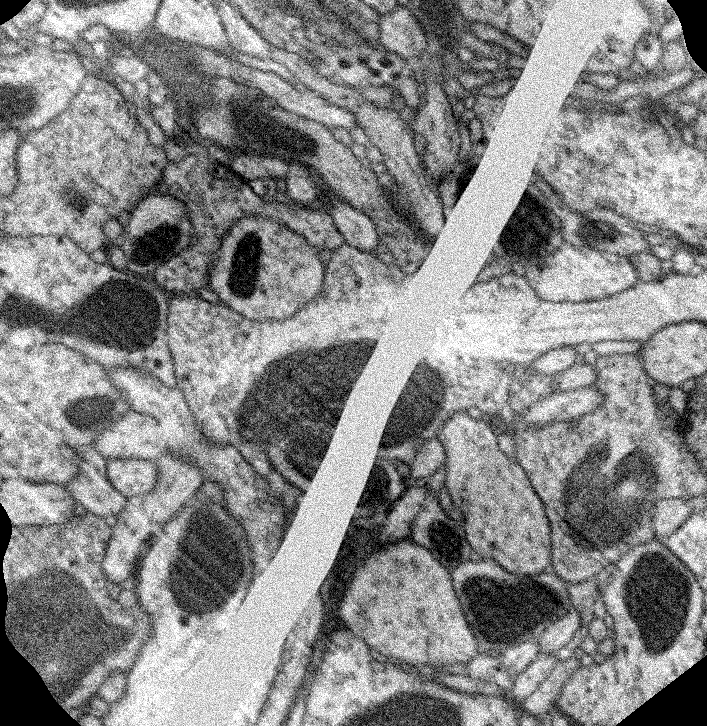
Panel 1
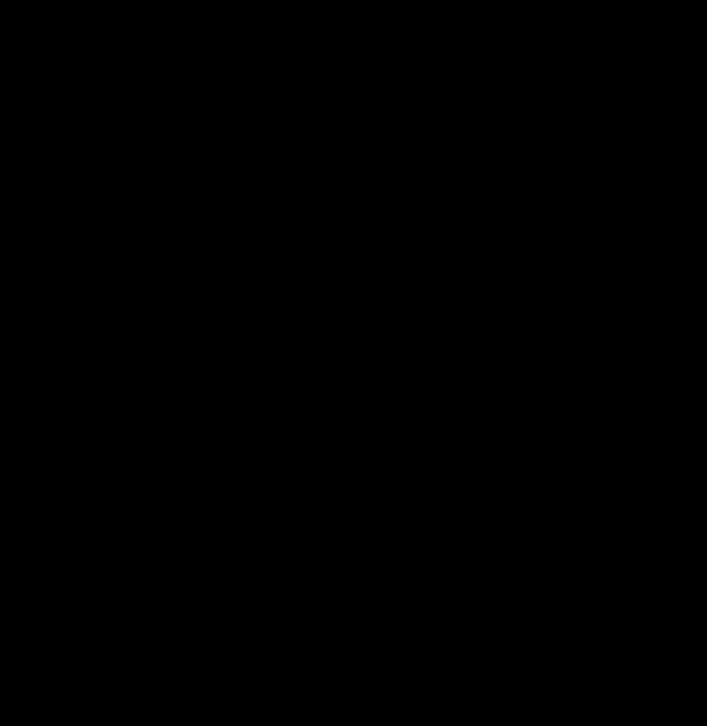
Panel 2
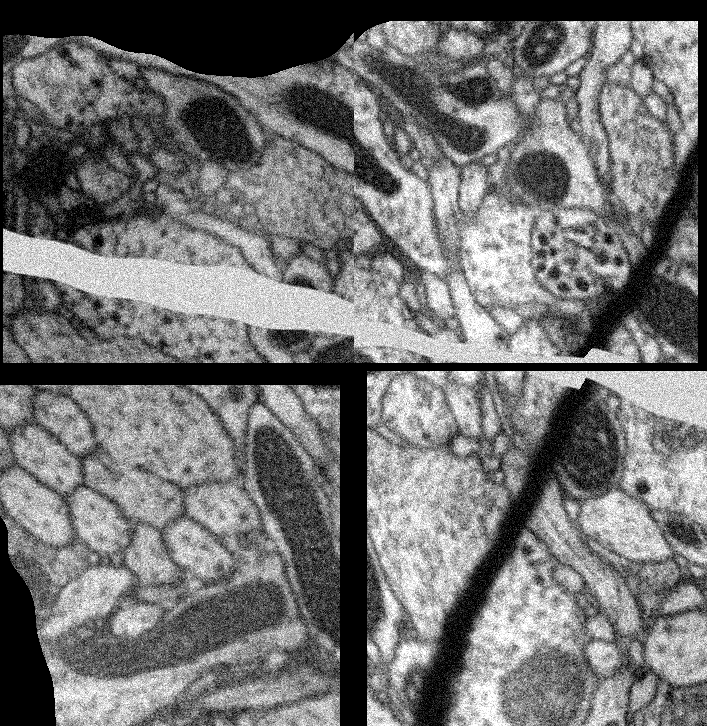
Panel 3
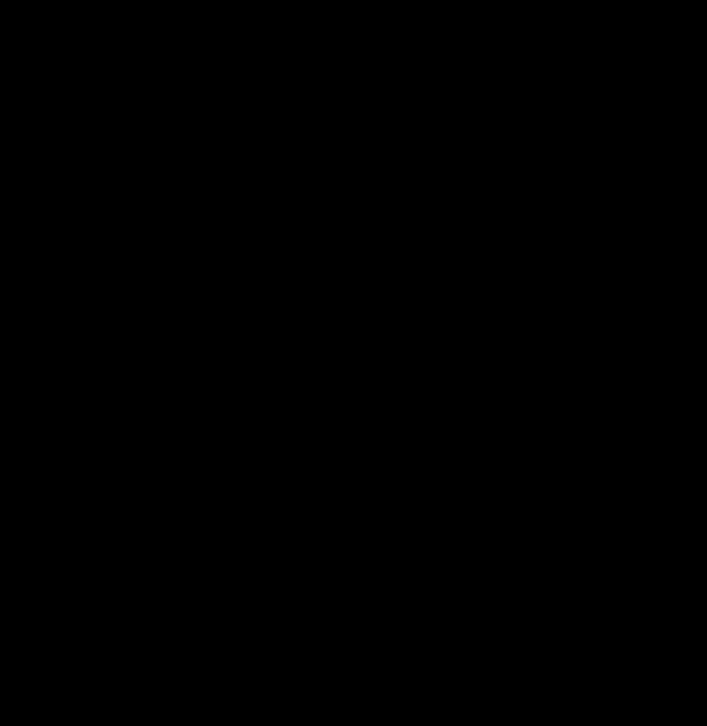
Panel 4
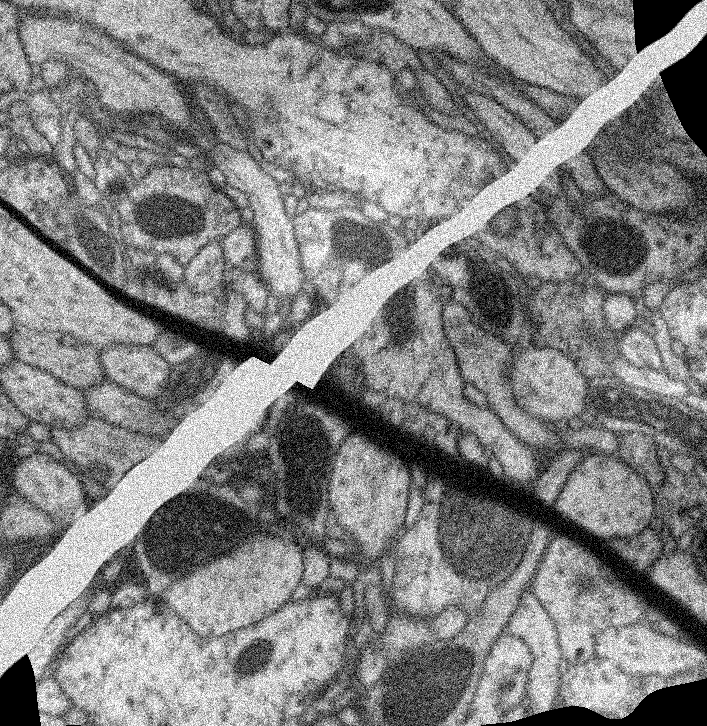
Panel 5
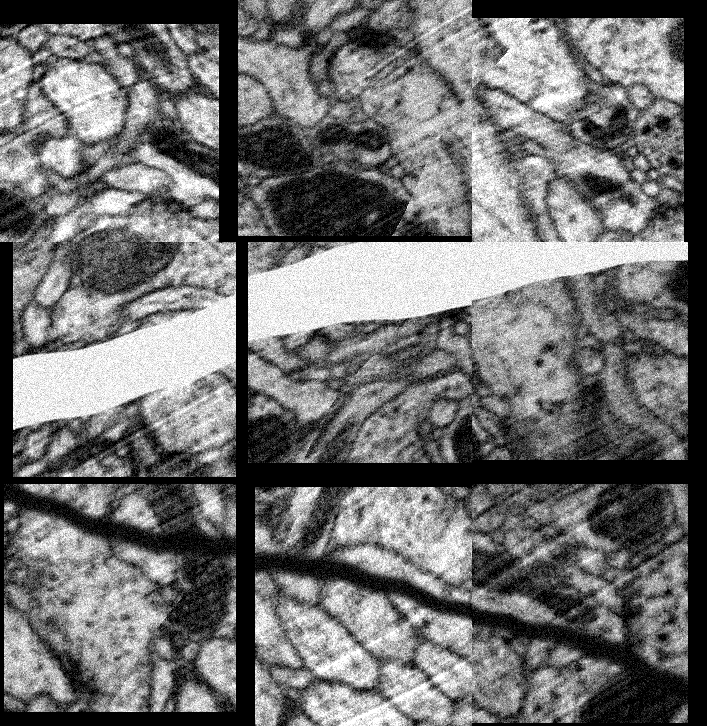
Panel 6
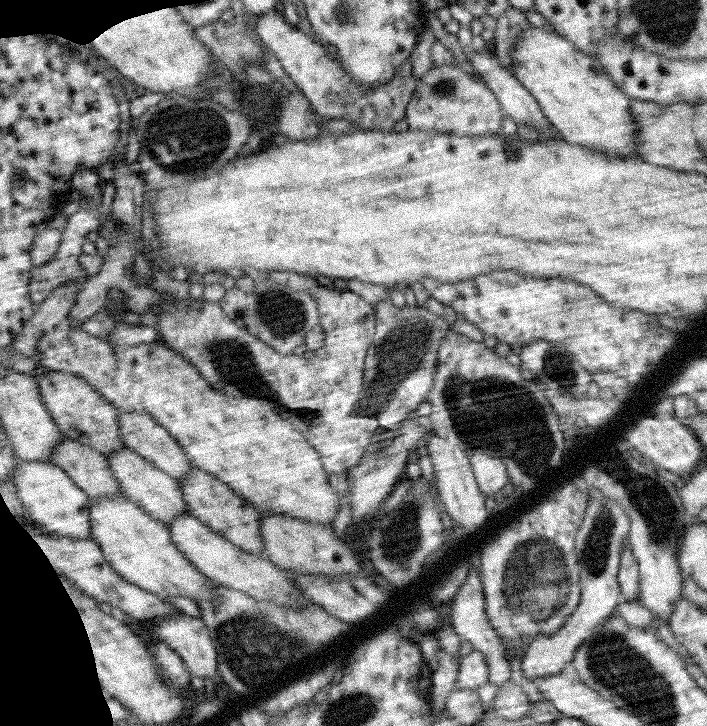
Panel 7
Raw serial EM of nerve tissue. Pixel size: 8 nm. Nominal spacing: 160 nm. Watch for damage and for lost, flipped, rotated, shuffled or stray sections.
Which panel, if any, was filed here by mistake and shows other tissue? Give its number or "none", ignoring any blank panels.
none

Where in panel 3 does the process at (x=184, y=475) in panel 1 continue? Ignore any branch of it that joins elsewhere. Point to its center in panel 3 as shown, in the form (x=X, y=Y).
(x=93, y=595)

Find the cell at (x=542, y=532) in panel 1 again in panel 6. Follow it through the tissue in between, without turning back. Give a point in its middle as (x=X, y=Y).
(x=183, y=412)

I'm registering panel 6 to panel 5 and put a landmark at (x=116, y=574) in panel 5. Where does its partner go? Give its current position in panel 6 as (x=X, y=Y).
(x=187, y=652)

